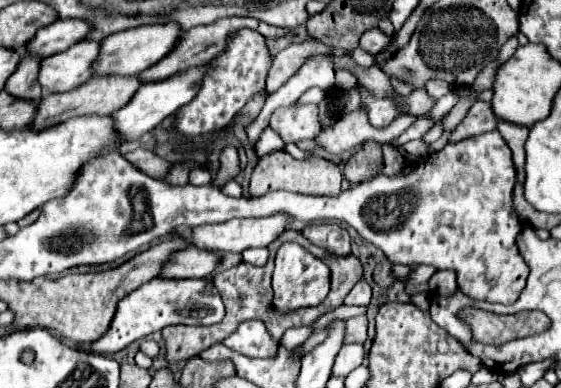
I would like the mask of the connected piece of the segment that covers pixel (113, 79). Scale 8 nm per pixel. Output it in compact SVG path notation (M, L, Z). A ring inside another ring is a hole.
M105 76L105 78L89 78L85 84L77 86L75 90L63 92L63 94L47 94L39 100L37 106L37 116L35 120L29 124L29 128L33 130L45 130L51 126L57 126L61 122L67 122L69 118L77 118L77 116L109 116L115 110L123 108L125 102L135 94L135 90L141 86L141 82L137 82L137 76L129 76L129 78L121 78L121 76Z

